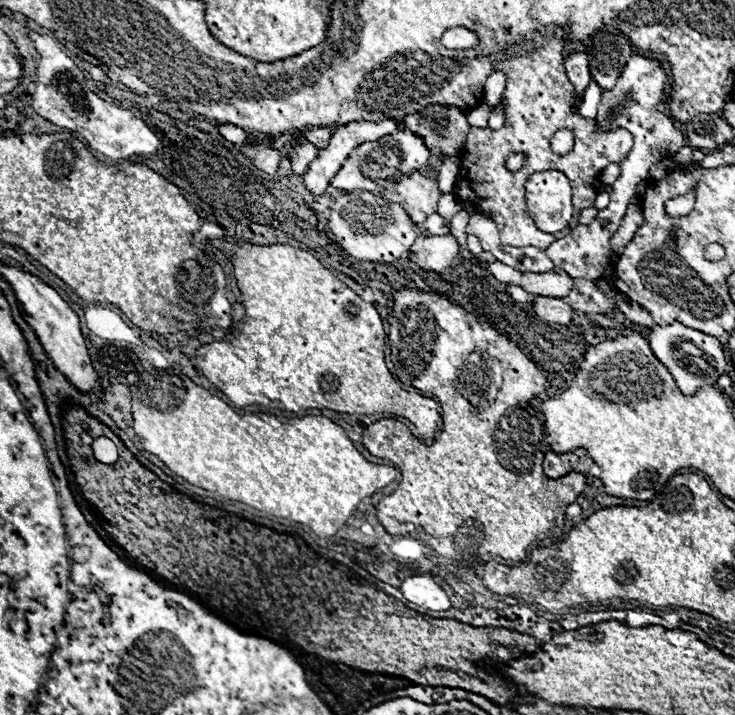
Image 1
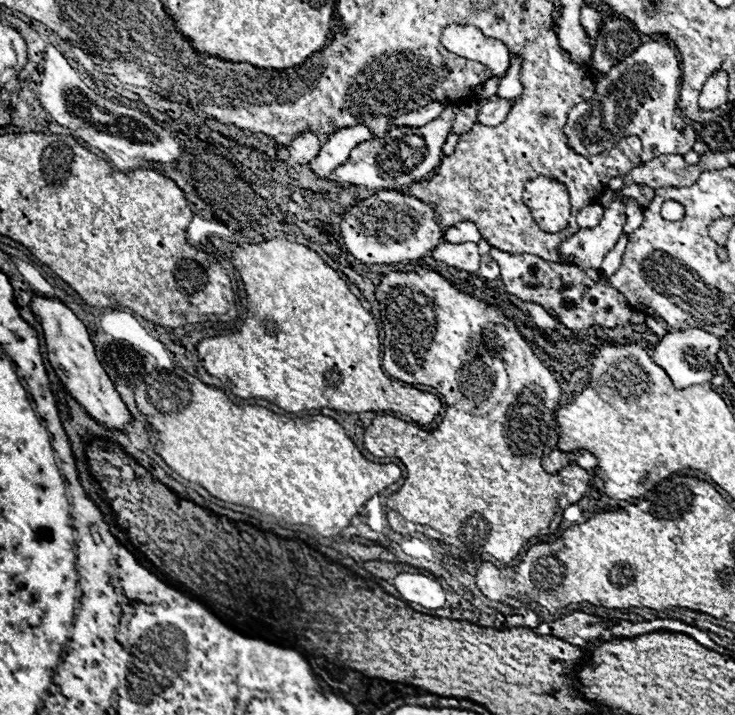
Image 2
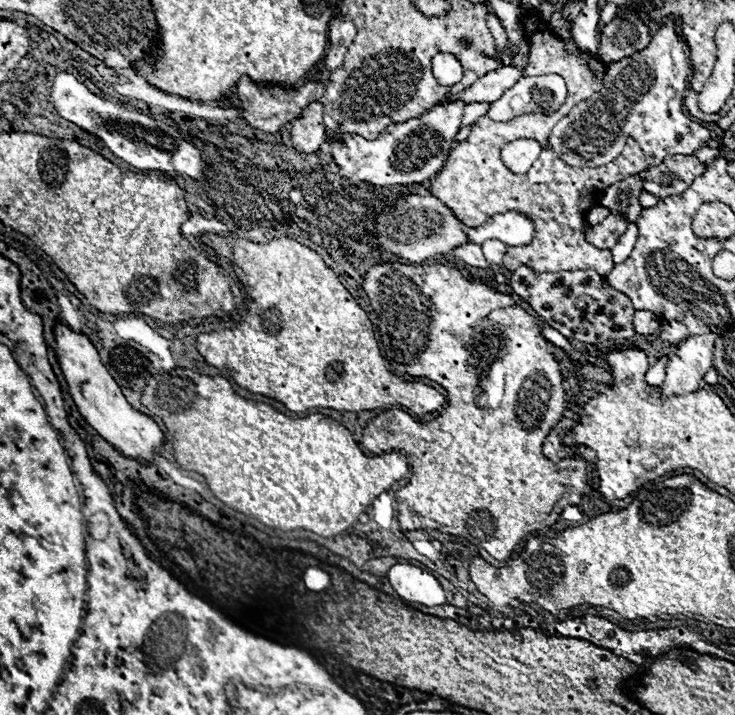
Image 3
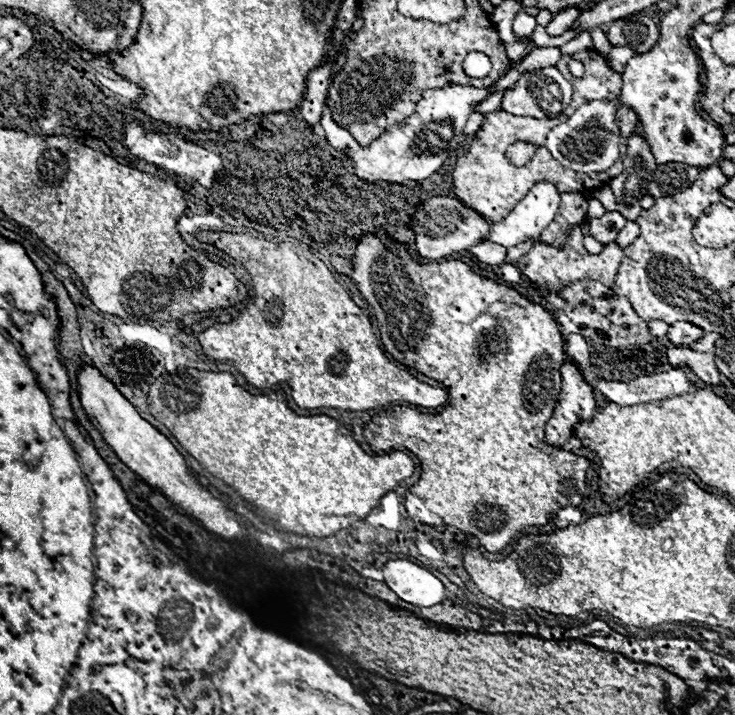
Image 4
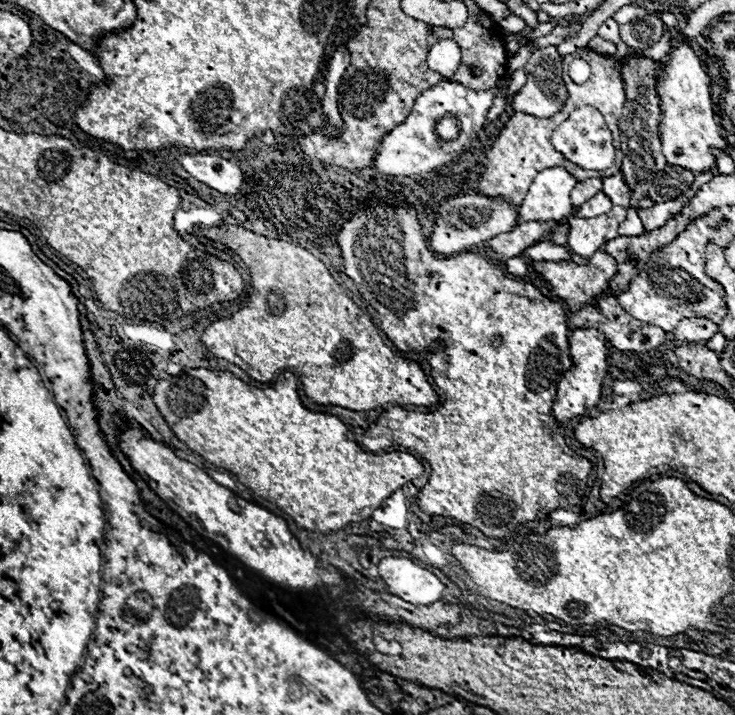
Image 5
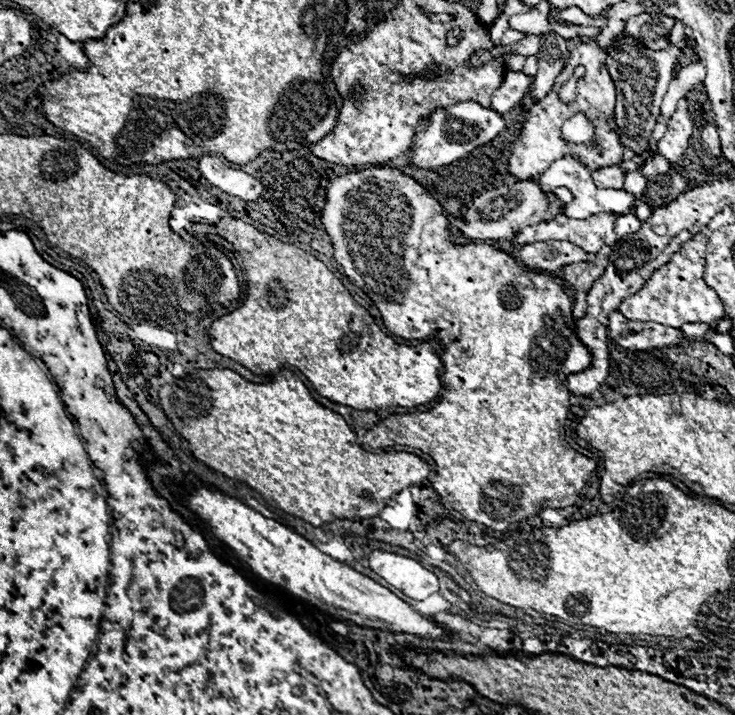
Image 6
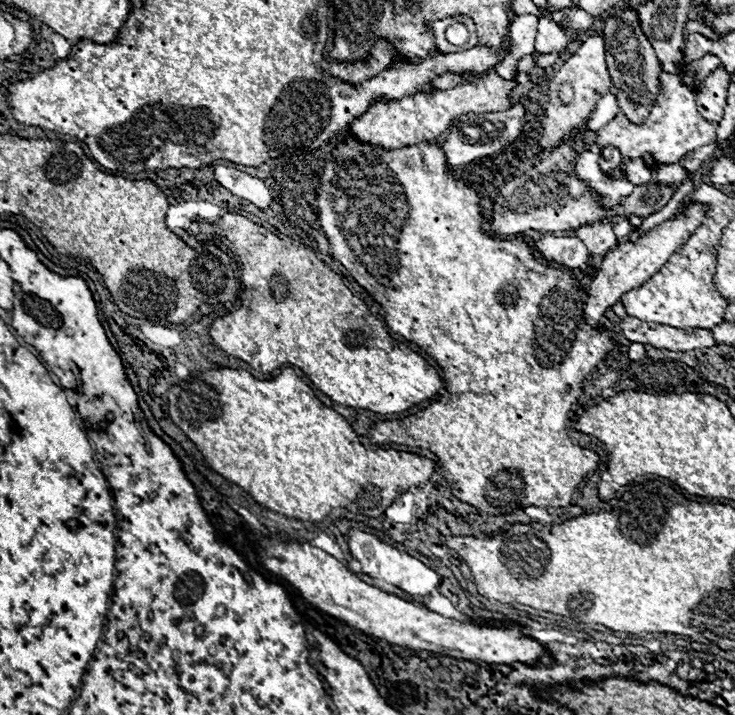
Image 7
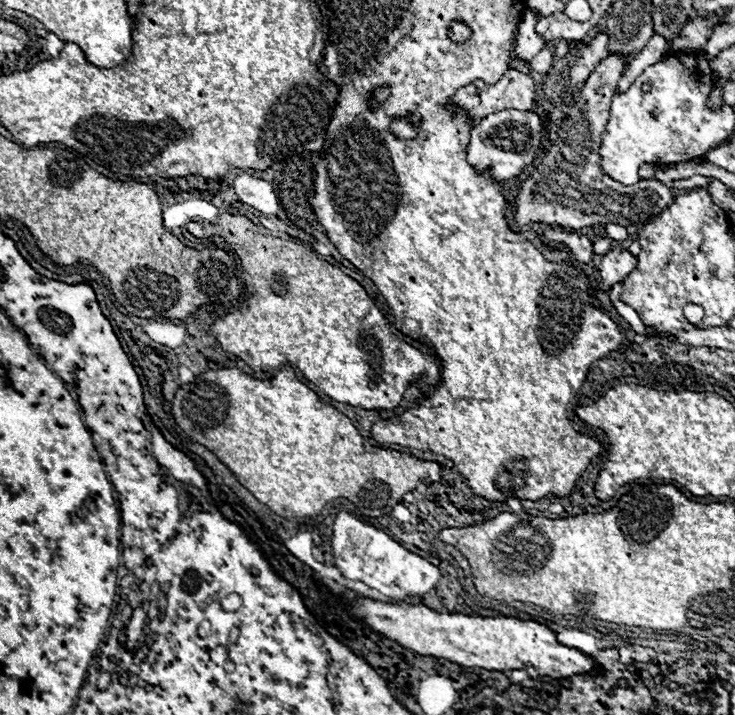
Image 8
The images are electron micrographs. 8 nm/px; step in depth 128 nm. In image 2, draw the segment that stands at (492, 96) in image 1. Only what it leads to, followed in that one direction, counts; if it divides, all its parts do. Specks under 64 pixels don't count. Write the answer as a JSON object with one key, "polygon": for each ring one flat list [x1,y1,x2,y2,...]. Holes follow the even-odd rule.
{"polygon":[[447,26,442,31,441,42,447,50,458,56,486,64,492,70,492,76,502,78,510,66,510,52,506,50,506,44,482,34,473,36,473,26]]}

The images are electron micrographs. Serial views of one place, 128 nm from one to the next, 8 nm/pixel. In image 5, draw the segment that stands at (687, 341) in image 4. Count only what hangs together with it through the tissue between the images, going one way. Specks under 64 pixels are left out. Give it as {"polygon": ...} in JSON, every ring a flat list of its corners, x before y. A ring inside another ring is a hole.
{"polygon":[[684,318,676,328,676,340,690,340,690,342,706,342,712,334,718,332,718,326,708,318]]}

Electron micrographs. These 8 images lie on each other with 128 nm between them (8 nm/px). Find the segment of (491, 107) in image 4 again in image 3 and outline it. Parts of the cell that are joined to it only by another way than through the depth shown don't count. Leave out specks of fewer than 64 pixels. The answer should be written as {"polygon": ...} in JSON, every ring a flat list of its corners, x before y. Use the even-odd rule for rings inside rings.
{"polygon":[[470,102,470,104,466,104,464,116,462,116,462,126,466,126,466,124,472,126,480,116,484,116,488,112,488,108,490,108,488,102]]}

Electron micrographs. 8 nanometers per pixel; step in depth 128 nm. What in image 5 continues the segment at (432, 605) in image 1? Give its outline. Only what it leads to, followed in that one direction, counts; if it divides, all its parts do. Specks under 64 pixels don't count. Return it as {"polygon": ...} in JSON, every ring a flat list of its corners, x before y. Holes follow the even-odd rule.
{"polygon":[[382,558,378,562,378,574,384,584,392,588,392,594,414,606,432,604,440,600,444,592,442,582,430,570,414,564,408,558]]}

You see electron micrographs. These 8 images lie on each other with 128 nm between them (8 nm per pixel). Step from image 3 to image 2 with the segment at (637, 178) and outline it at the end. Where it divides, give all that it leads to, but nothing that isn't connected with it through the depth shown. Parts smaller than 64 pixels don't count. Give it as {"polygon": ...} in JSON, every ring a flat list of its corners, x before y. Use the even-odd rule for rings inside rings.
{"polygon":[[620,196,620,200,624,200,624,214,626,214,626,218,628,218,624,232,630,234,630,232,634,232,636,228,642,226,642,206,640,206,636,200,632,200,632,198]]}

